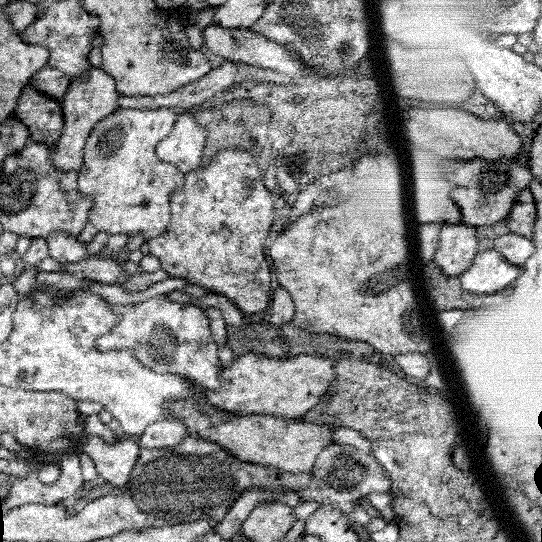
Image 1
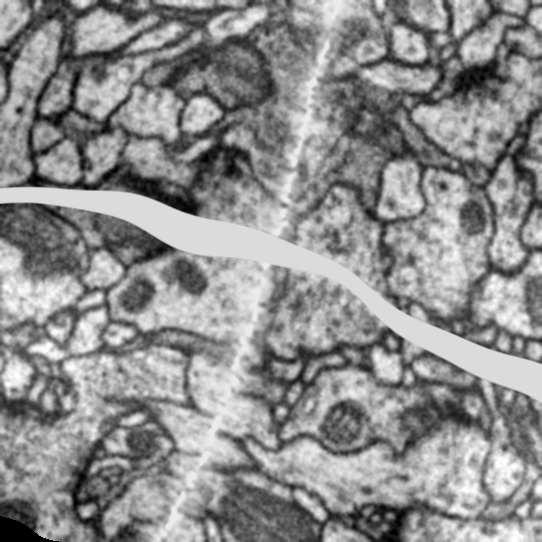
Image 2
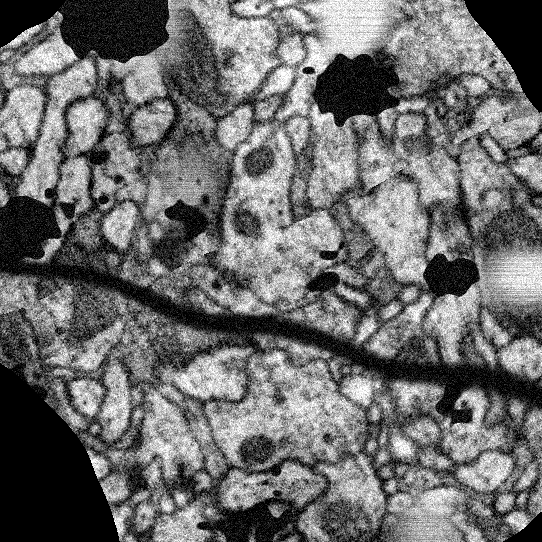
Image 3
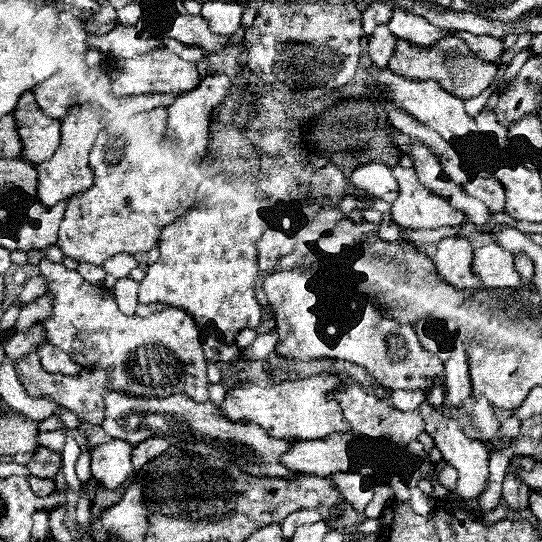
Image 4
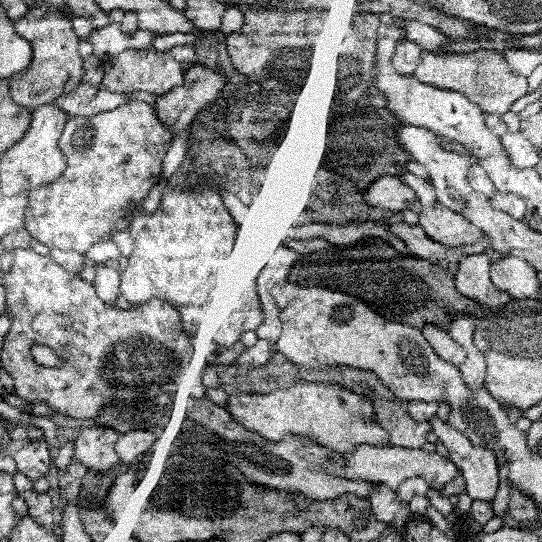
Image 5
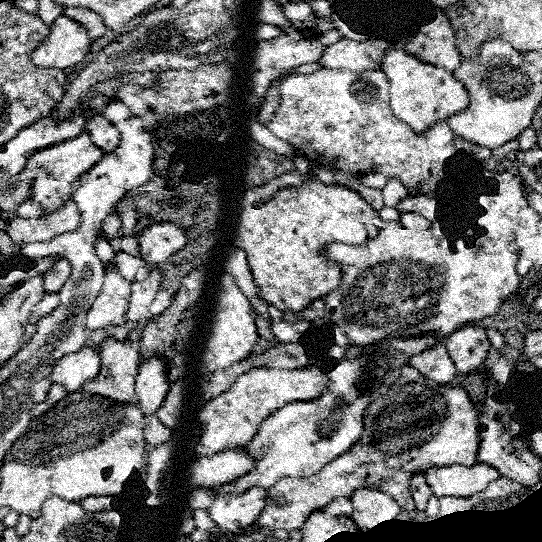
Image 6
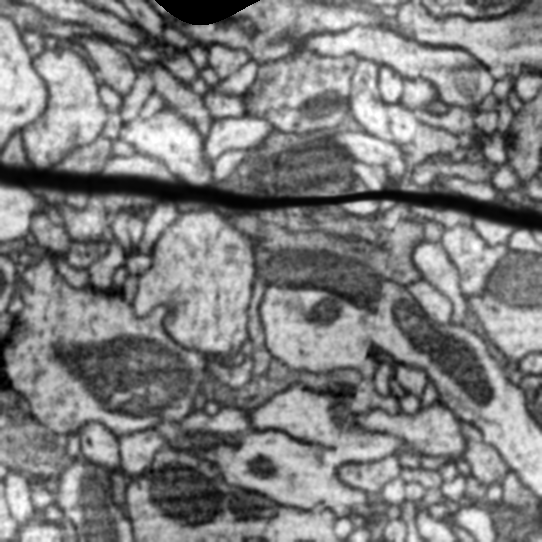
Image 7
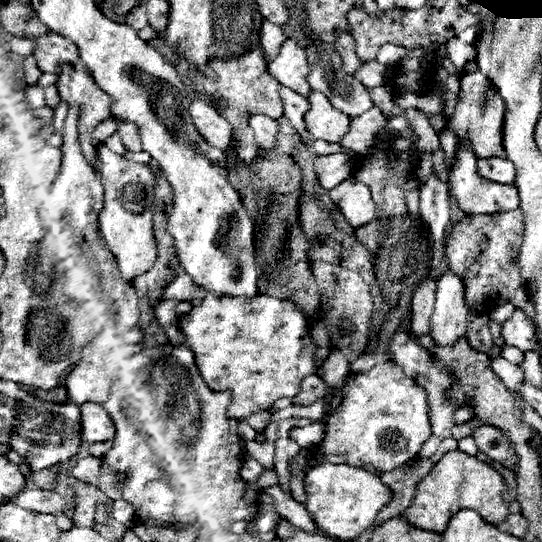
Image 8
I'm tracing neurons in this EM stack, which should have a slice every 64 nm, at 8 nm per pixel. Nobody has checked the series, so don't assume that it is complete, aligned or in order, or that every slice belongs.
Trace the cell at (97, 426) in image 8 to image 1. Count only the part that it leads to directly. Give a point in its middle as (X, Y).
(114, 461)

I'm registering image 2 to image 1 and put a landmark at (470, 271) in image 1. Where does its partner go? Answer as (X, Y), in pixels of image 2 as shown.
(76, 166)

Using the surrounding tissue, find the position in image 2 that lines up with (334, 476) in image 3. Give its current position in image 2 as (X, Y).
(503, 296)

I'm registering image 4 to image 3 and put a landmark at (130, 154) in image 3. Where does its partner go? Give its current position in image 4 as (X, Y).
(440, 220)

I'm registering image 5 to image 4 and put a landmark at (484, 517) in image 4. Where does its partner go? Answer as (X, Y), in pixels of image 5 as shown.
(489, 518)

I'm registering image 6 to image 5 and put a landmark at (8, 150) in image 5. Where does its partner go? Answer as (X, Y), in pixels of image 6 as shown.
(439, 70)

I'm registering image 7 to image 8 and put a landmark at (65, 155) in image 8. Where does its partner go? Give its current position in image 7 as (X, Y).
(390, 455)

